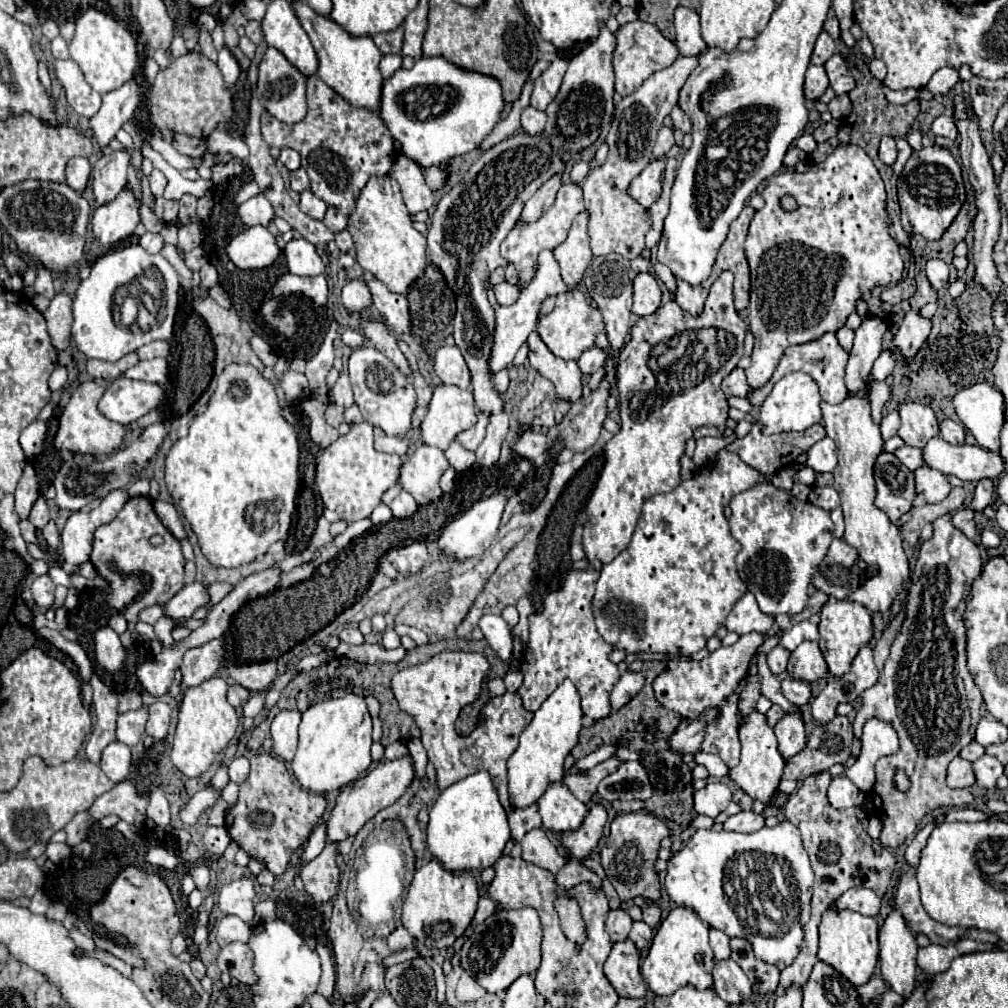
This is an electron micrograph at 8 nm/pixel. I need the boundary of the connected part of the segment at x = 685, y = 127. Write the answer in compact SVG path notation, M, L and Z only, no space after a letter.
M674 106L674 108L672 108L672 112L670 112L670 116L672 116L672 120L674 120L674 126L676 126L676 128L680 128L684 134L692 130L690 118L682 112L682 108L680 108L680 106Z

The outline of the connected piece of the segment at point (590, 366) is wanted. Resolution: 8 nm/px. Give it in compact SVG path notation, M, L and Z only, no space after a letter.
M598 346L584 350L582 356L578 358L578 366L580 366L582 374L594 374L598 368L602 368L604 362L606 362L606 352Z

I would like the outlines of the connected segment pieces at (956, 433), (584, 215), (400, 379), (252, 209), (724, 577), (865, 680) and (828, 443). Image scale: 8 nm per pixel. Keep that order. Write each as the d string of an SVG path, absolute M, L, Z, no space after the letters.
M944 420L940 426L942 426L942 430L940 430L940 436L946 440L948 444L964 444L966 432L964 432L964 428L962 428L958 422Z
M588 210L580 212L574 218L574 224L570 228L568 238L558 248L554 248L554 258L560 264L562 278L570 288L574 288L582 280L586 268L592 262L590 236L588 236L588 218L590 218Z
M374 346L358 348L348 360L350 384L354 388L354 402L358 404L366 422L382 428L388 436L400 436L410 430L410 418L416 406L416 392L412 382Z
M258 194L238 206L238 216L244 218L246 226L256 226L256 224L268 226L270 218L274 216L274 210L268 198L264 194Z
M718 452L710 466L698 470L692 478L682 480L672 492L654 494L644 502L630 546L602 568L602 574L596 582L592 608L598 632L606 642L624 650L626 654L692 654L706 646L706 640L714 636L720 626L724 626L736 600L746 594L746 586L738 578L734 562L740 546L734 542L728 530L724 508L728 506L732 494L748 490L758 480L762 480L762 474L744 464L738 454Z
M866 644L856 654L850 672L840 678L832 678L826 688L812 702L812 716L818 722L830 722L836 716L836 706L840 702L854 702L860 692L878 682L878 668L874 664L872 644Z
M824 438L820 442L816 442L810 450L808 450L808 458L806 458L806 466L812 468L818 474L826 474L832 472L836 468L836 446L830 438Z

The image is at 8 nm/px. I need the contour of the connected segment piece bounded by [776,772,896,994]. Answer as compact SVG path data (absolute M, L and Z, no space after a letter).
M822 772L816 778L804 778L802 786L790 794L790 800L784 806L786 820L792 822L802 834L802 844L810 856L816 880L812 894L812 918L804 926L804 942L800 946L800 954L788 968L782 970L776 994L782 994L782 990L794 982L804 984L808 980L812 966L818 962L818 926L826 908L830 908L830 904L850 888L870 888L878 894L878 898L884 898L896 866L894 856L878 840L872 840L868 836L868 814L864 812L864 808L836 810L830 806L826 798L826 788L830 780L832 778L828 772Z

